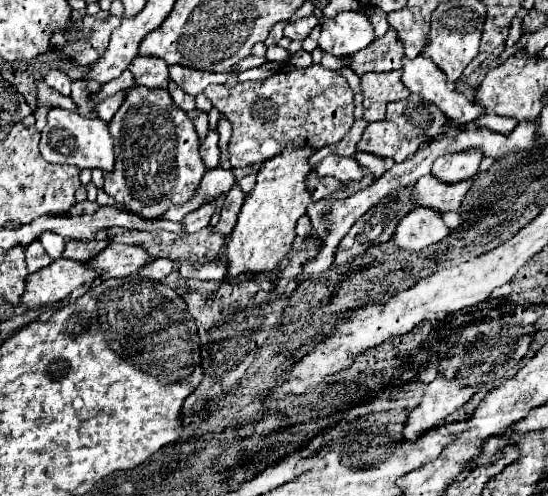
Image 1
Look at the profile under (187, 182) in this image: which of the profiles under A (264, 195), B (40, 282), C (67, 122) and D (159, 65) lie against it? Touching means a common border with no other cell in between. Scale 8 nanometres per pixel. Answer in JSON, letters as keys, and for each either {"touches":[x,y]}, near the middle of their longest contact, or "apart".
{"A":"apart","B":"apart","C":{"touches":[113,149]},"D":{"touches":[151,88]}}

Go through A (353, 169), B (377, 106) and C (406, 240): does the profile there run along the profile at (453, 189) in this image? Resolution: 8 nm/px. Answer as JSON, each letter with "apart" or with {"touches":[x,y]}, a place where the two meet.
{"A":"apart","B":"apart","C":{"touches":[430,207]}}

